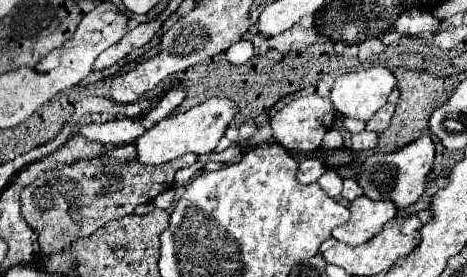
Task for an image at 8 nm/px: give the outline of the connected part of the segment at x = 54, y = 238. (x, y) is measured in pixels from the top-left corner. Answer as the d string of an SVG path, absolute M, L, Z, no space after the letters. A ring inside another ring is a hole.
M133 143L113 147L105 155L73 165L59 165L45 171L21 195L21 211L27 223L37 233L41 253L51 255L69 247L79 237L87 237L109 221L133 213L135 205L153 201L161 191L173 187L175 171L189 167L197 155L187 153L165 165L141 165Z

